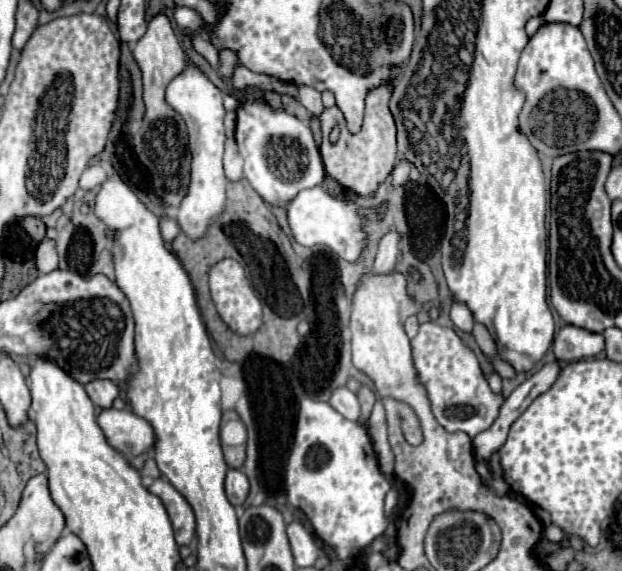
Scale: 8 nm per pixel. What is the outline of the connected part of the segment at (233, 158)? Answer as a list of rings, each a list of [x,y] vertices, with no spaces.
[[[227,138],[225,144],[225,174],[231,182],[243,178],[243,158],[235,146],[235,138]]]

